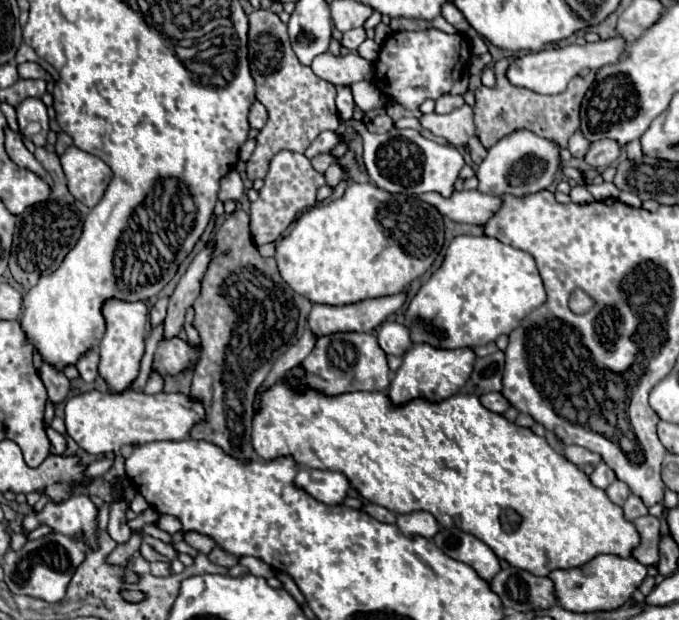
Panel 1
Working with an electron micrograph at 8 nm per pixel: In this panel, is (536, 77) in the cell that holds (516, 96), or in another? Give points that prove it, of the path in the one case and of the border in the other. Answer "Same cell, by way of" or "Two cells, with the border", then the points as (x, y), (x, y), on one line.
Two cells, with the border (516, 56), (515, 63), (507, 68), (507, 76), (510, 83), (544, 95), (562, 93), (562, 91), (567, 89), (567, 86), (574, 77), (590, 70)

